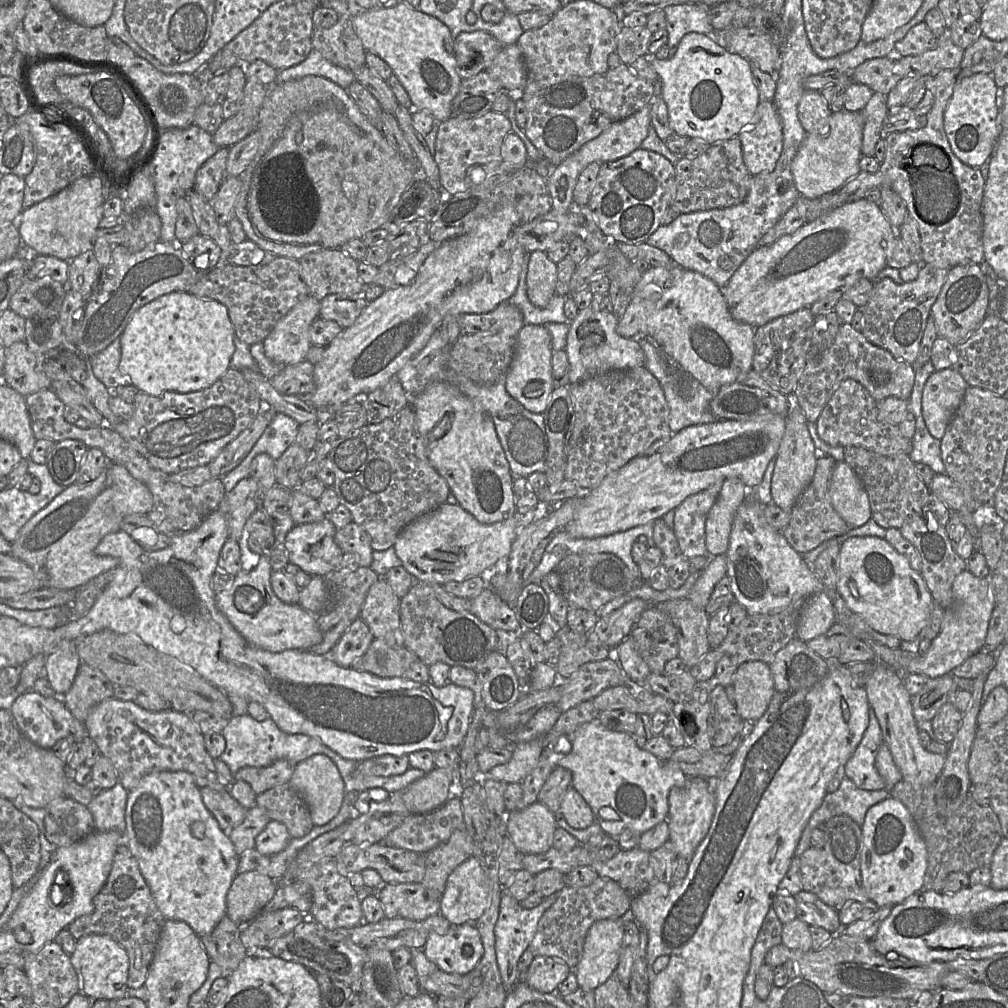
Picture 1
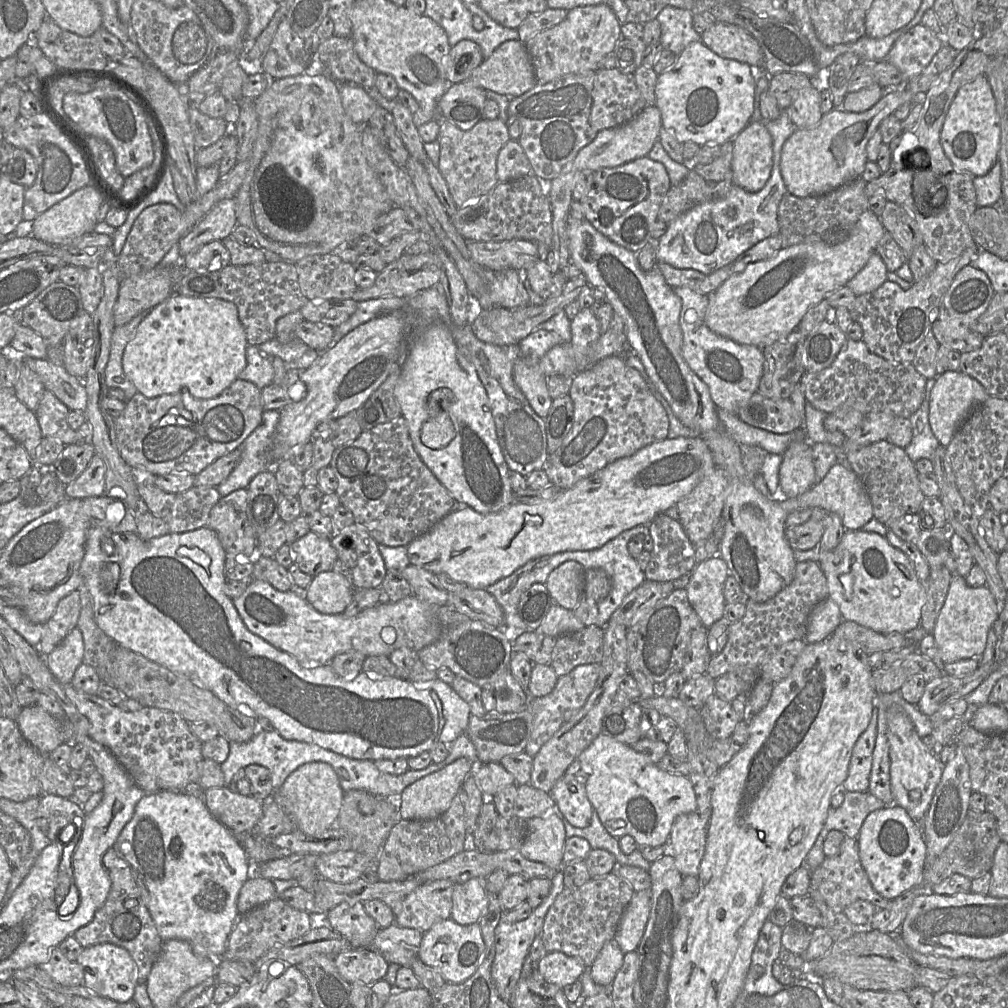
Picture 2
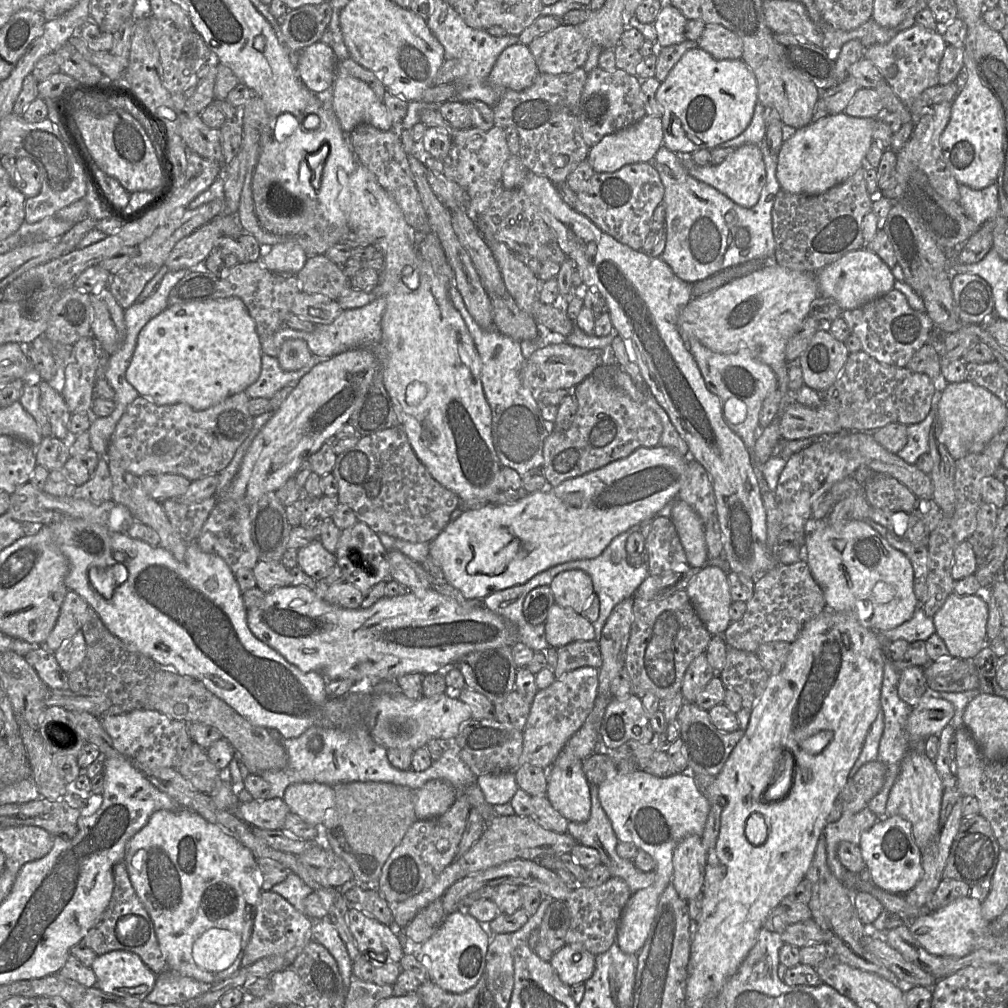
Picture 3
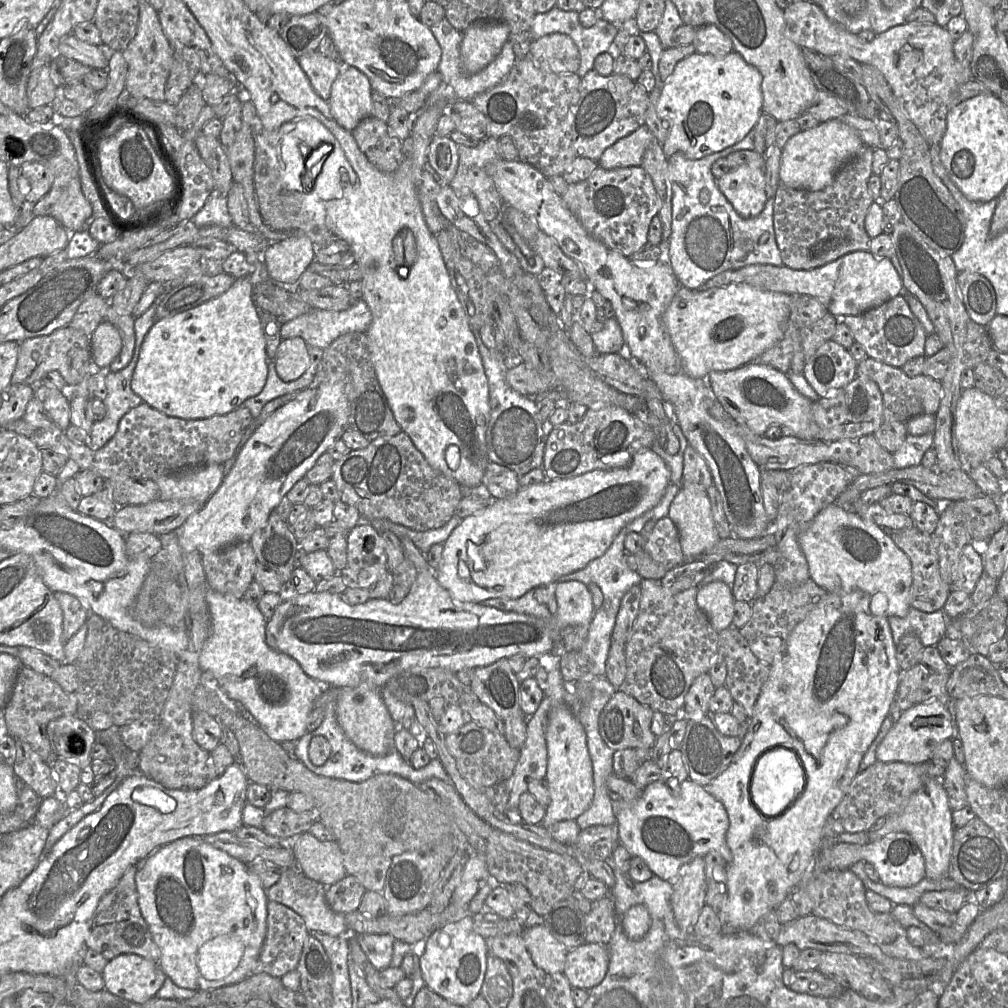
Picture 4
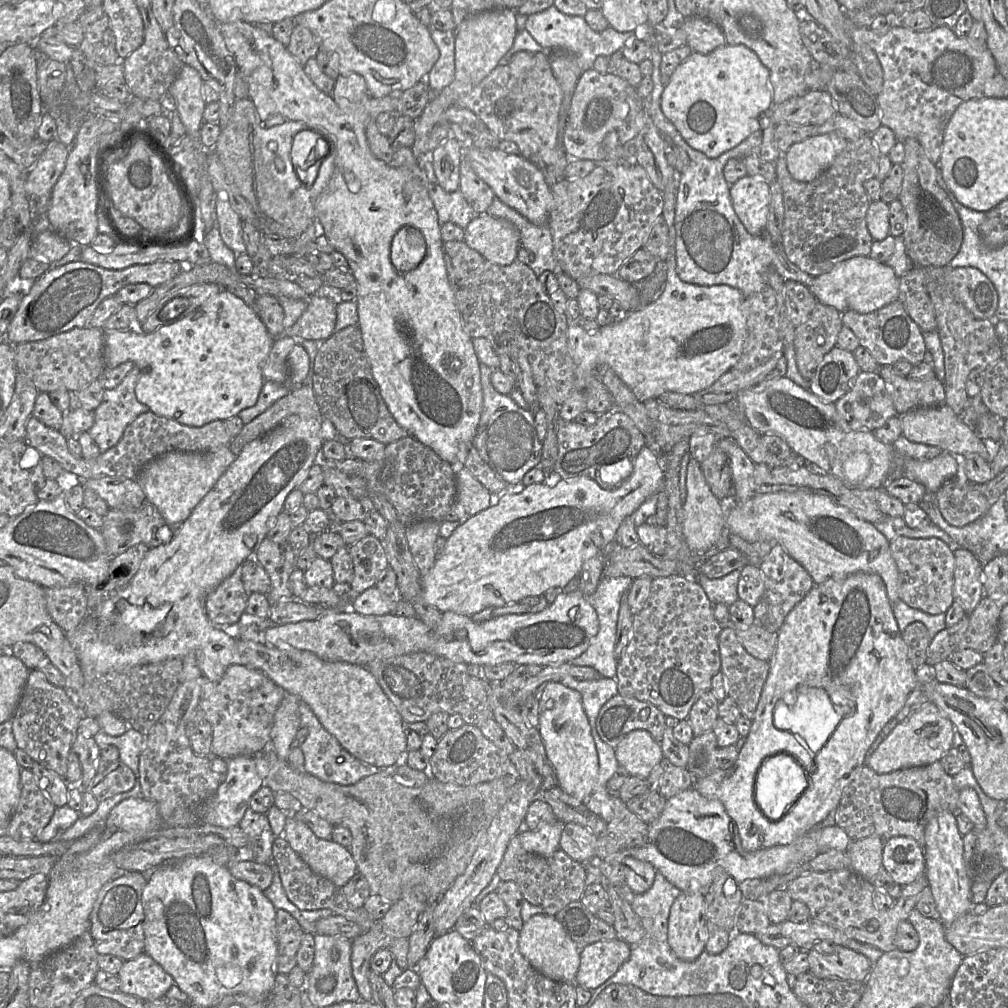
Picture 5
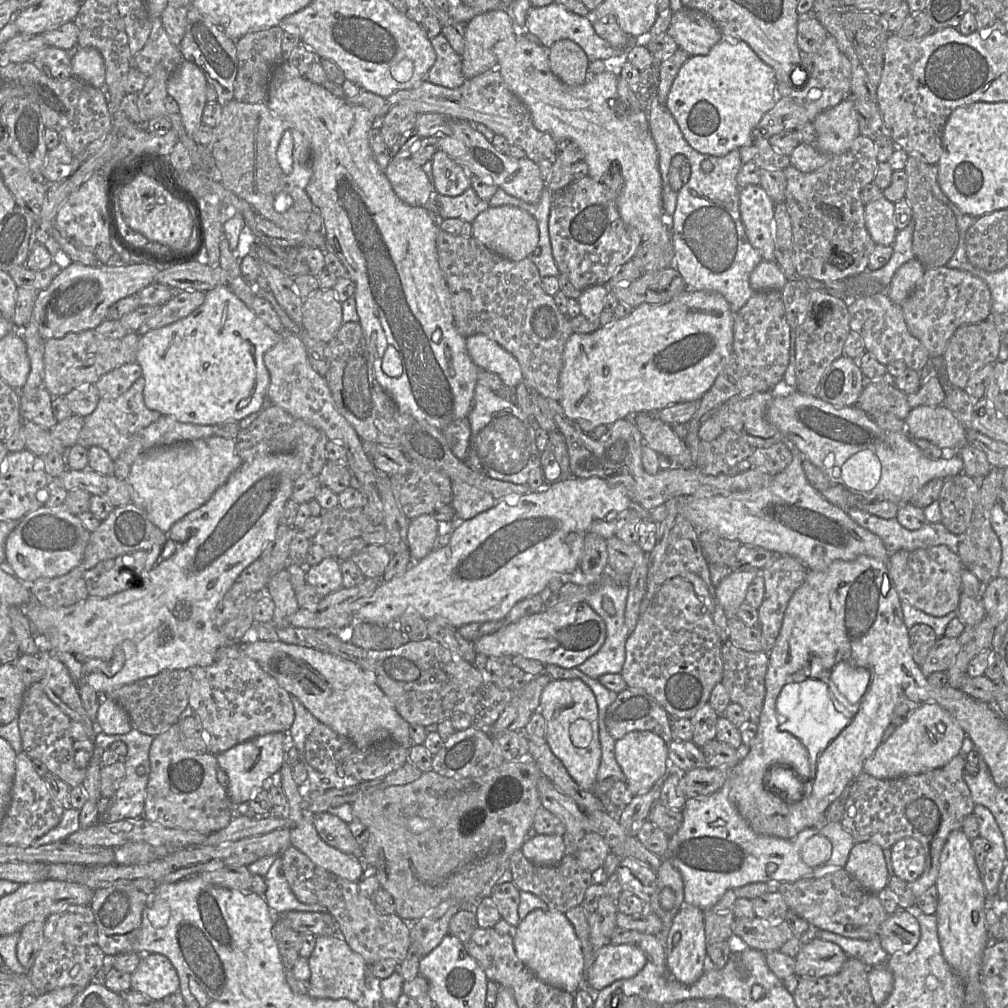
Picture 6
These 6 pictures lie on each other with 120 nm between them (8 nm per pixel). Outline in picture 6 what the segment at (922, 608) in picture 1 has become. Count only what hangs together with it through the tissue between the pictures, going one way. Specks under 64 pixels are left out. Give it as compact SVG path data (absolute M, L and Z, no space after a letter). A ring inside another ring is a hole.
M794 453L787 468L775 475L768 485L757 490L706 497L678 497L677 514L682 515L698 531L713 531L728 540L737 540L742 545L761 547L776 554L787 554L801 561L807 570L822 570L834 561L852 561L860 555L878 559L888 566L890 553L880 537L858 525L843 509L827 501L821 492L810 484L801 465L802 457Z

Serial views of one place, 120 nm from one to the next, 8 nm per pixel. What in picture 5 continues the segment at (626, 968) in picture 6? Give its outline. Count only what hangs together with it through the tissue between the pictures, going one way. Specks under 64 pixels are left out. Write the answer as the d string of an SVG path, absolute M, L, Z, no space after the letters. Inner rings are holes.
M619 939L595 942L580 949L575 984L595 990L617 972L630 953L630 945Z

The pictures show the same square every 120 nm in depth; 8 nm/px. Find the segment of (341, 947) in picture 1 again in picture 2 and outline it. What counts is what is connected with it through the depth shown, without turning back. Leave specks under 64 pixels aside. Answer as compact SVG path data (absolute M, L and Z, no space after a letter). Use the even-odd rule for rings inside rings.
M349 949L333 956L333 962L349 984L373 984L383 980L388 963L375 949Z

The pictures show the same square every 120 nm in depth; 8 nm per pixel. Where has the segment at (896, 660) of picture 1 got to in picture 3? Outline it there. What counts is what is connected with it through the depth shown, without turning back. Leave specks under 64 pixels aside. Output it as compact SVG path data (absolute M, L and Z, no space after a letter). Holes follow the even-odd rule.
M951 593L933 616L936 633L944 641L949 655L959 659L973 659L988 644L988 603L983 594L960 596Z

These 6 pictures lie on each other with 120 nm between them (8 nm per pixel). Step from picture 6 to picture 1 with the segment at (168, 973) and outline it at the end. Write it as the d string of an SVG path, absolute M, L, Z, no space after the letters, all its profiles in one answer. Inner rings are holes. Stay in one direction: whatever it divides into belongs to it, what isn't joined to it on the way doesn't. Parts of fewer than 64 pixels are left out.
M100 934L85 935L76 940L71 963L80 978L80 992L91 1000L118 1000L127 996L129 958L126 950L112 937Z

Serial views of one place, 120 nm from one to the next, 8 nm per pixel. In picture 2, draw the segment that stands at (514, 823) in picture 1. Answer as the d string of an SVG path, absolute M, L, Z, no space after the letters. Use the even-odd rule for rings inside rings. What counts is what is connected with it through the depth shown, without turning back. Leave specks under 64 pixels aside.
M556 813L526 820L527 834L520 847L522 855L532 861L563 871L563 853L567 838L563 822Z

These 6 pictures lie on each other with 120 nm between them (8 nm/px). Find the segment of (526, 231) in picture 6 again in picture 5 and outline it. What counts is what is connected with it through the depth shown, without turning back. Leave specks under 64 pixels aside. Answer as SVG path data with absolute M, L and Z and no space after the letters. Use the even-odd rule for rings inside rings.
M485 213L474 218L464 231L464 242L487 260L510 265L517 259L520 234L511 222Z

